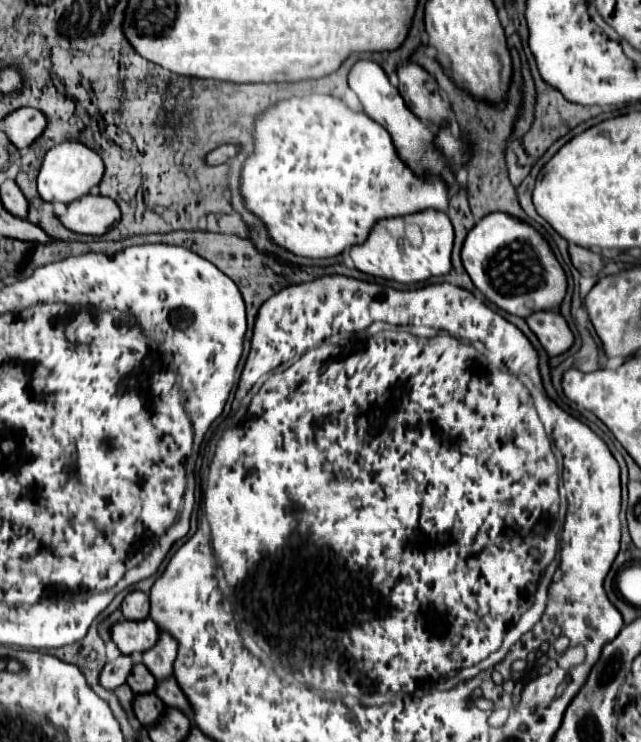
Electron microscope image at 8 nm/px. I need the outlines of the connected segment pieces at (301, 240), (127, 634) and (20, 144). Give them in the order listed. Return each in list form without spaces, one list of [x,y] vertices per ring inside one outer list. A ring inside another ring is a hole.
[[[313,93],[313,95],[303,95],[303,97],[281,99],[281,101],[269,105],[267,109],[263,109],[261,113],[257,113],[253,117],[251,135],[253,135],[253,153],[245,159],[245,163],[241,167],[241,183],[239,183],[243,205],[255,217],[259,217],[261,223],[265,223],[267,235],[269,235],[269,239],[271,239],[273,245],[283,247],[285,251],[289,251],[289,253],[293,253],[297,257],[307,257],[307,259],[329,259],[329,257],[337,257],[345,249],[349,249],[353,245],[365,243],[367,237],[369,237],[369,233],[371,233],[371,229],[373,229],[373,225],[377,221],[381,221],[381,219],[405,217],[405,215],[411,215],[411,213],[417,213],[417,211],[425,211],[425,209],[447,211],[447,205],[449,205],[449,187],[445,185],[445,181],[441,177],[437,177],[437,175],[417,175],[415,171],[411,171],[411,167],[403,159],[399,159],[391,135],[379,123],[375,123],[369,115],[349,109],[335,95],[319,95],[319,93]]]
[[[147,617],[143,621],[121,621],[113,625],[111,637],[125,655],[137,655],[149,651],[159,639],[157,623]]]
[[[23,107],[23,109],[11,111],[1,121],[1,125],[3,125],[3,133],[9,137],[9,141],[17,149],[25,149],[43,133],[43,127],[47,125],[47,121],[41,111]]]

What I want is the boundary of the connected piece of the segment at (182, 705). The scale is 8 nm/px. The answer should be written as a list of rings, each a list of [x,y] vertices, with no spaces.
[[[173,677],[157,683],[157,689],[155,689],[155,695],[167,705],[167,707],[173,707],[173,709],[179,709],[187,715],[191,715],[191,705],[187,701],[187,697],[183,695],[183,691],[179,689],[177,681]]]

